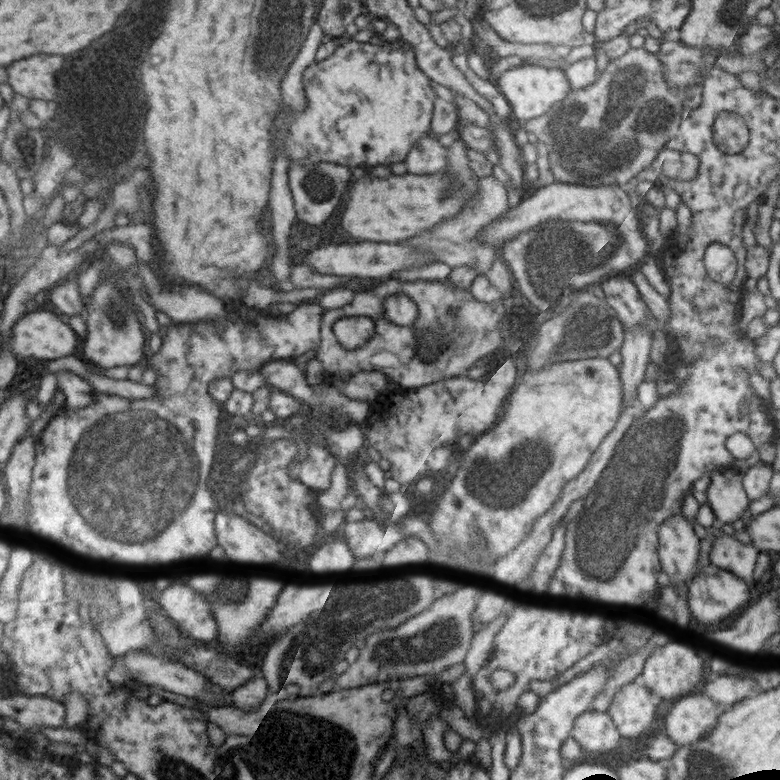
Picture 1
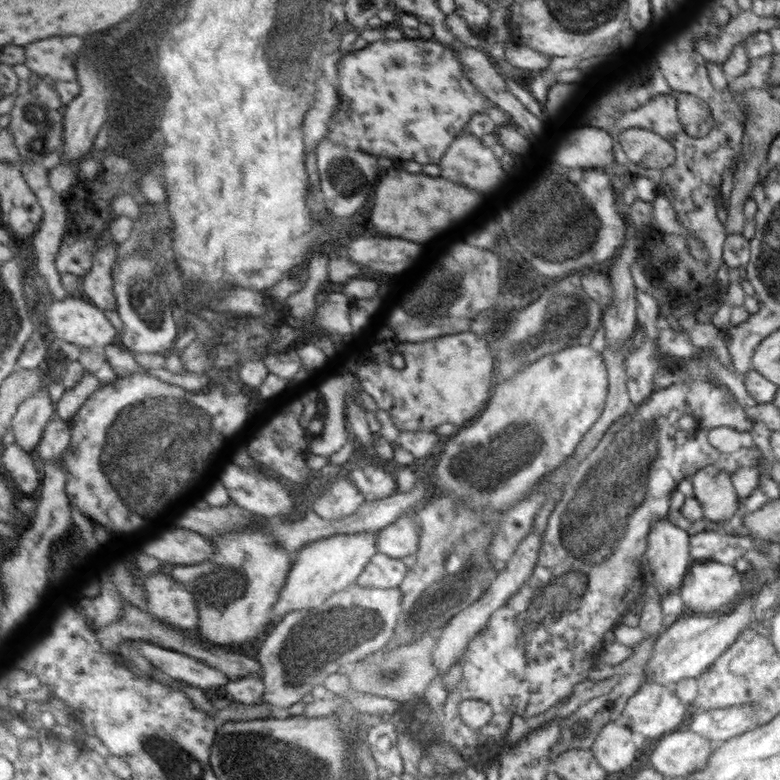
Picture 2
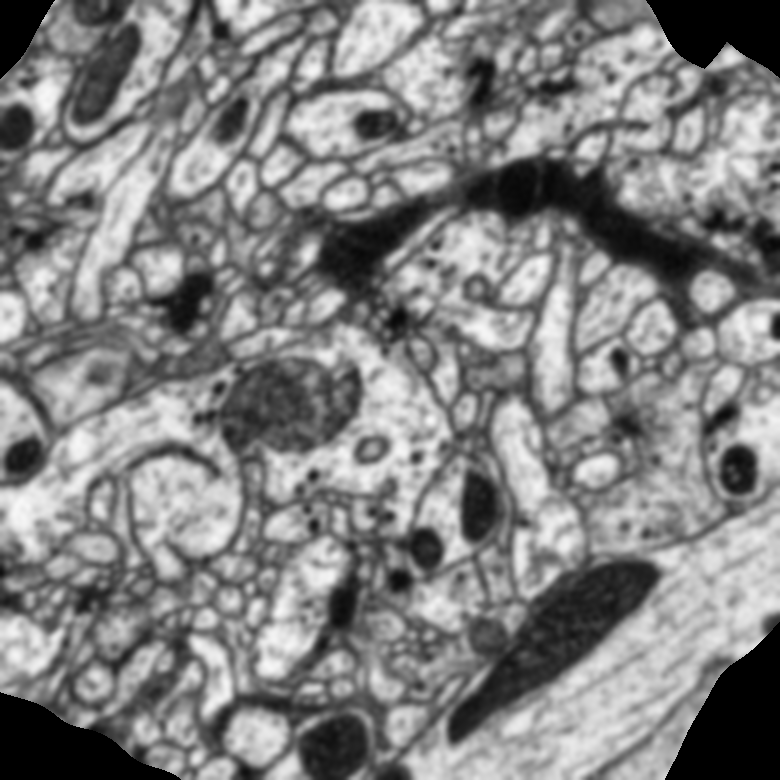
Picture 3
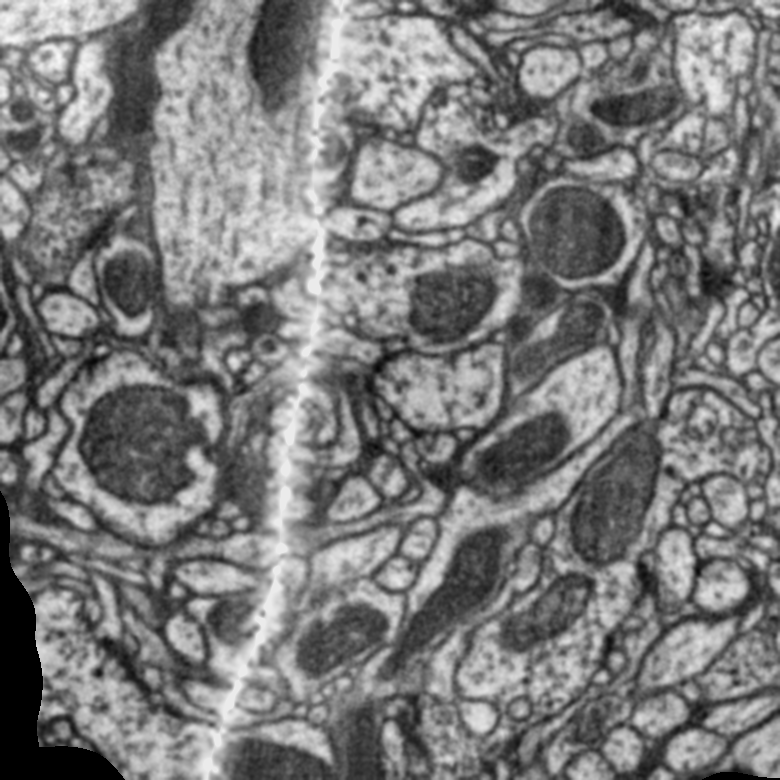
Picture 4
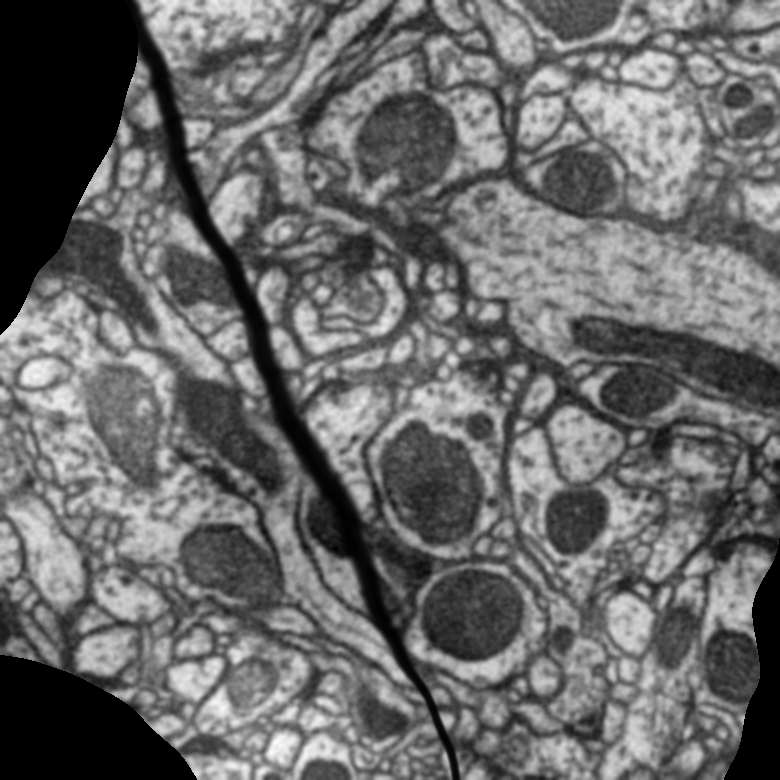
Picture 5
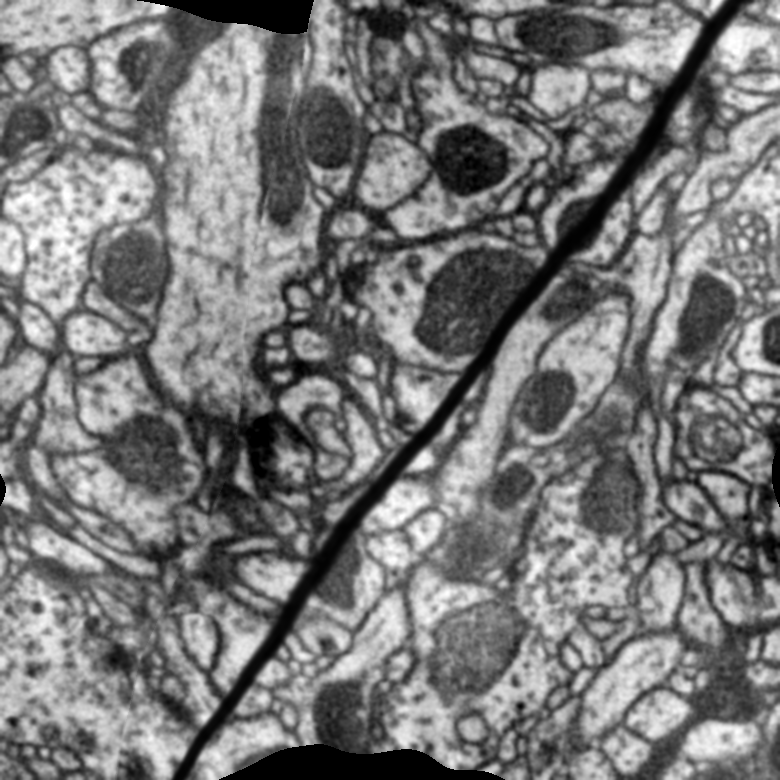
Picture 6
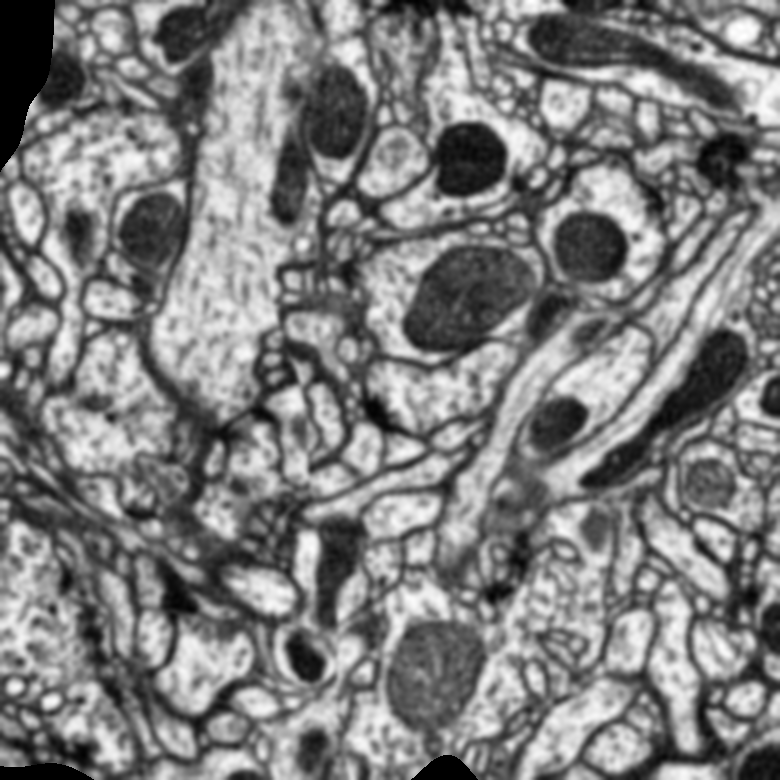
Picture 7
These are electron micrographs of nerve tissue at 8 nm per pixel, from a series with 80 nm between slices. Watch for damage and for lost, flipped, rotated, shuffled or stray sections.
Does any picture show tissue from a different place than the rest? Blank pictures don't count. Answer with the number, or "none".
3

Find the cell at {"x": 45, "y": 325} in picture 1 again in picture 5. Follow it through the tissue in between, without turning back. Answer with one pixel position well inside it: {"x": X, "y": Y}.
{"x": 537, "y": 121}

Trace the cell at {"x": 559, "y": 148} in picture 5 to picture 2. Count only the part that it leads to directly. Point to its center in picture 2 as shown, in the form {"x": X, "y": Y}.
{"x": 99, "y": 286}

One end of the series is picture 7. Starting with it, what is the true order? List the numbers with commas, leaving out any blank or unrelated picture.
7, 6, 5, 4, 2, 1

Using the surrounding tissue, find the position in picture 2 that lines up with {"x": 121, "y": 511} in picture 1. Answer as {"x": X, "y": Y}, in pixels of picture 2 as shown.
{"x": 158, "y": 492}

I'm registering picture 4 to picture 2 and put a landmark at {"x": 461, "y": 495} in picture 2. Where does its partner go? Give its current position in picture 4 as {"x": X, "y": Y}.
{"x": 472, "y": 498}

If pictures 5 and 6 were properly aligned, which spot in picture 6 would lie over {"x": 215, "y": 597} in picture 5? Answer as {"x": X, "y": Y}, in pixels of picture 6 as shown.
{"x": 643, "y": 497}

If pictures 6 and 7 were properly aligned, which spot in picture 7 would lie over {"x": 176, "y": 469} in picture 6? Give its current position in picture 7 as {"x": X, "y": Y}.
{"x": 165, "y": 435}

